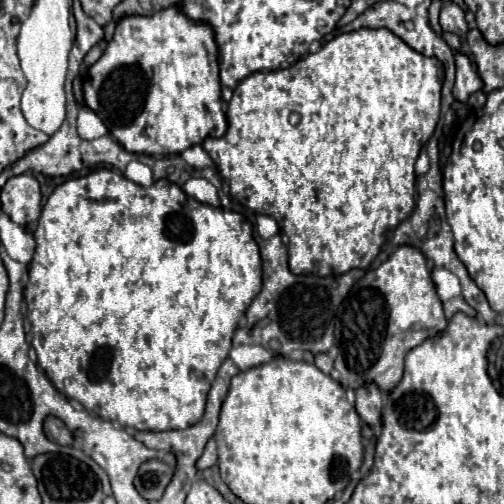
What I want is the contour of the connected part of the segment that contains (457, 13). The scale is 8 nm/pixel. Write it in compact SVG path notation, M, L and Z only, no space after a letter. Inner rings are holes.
M448 2L442 6L442 12L440 12L440 26L446 30L446 32L454 32L460 36L462 44L464 44L464 36L468 34L468 22L464 20L464 10L454 4L454 2Z

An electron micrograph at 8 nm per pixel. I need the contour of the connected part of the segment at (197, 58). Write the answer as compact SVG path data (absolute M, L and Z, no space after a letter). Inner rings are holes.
M178 6L160 10L154 16L122 18L102 58L88 70L88 78L84 80L84 104L94 110L110 134L134 154L182 154L190 146L202 144L208 136L220 138L228 122L220 98L218 48L212 46L212 42L214 34L210 26L188 20Z

